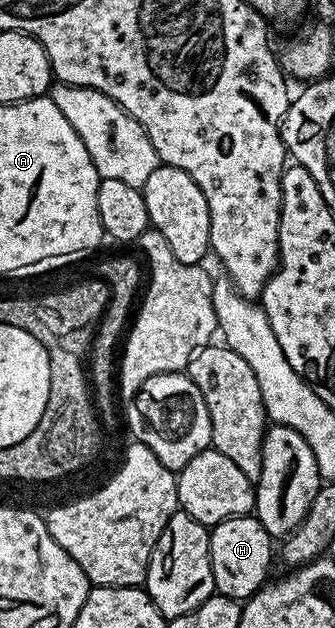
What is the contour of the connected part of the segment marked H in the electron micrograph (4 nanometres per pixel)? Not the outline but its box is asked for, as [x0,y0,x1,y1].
[210,515,272,601]

